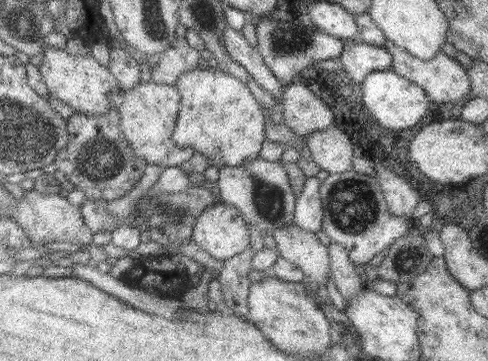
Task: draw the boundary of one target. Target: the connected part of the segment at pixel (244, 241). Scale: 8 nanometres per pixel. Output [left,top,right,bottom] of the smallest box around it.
[194,201,252,260]

